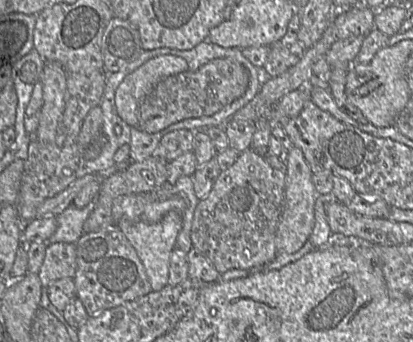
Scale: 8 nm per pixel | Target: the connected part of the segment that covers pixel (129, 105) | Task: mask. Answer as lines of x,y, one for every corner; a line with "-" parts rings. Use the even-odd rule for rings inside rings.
162,55
146,61
117,87
114,98
117,114
131,127
137,127
139,105
154,86
168,76
187,70
187,62
174,55

